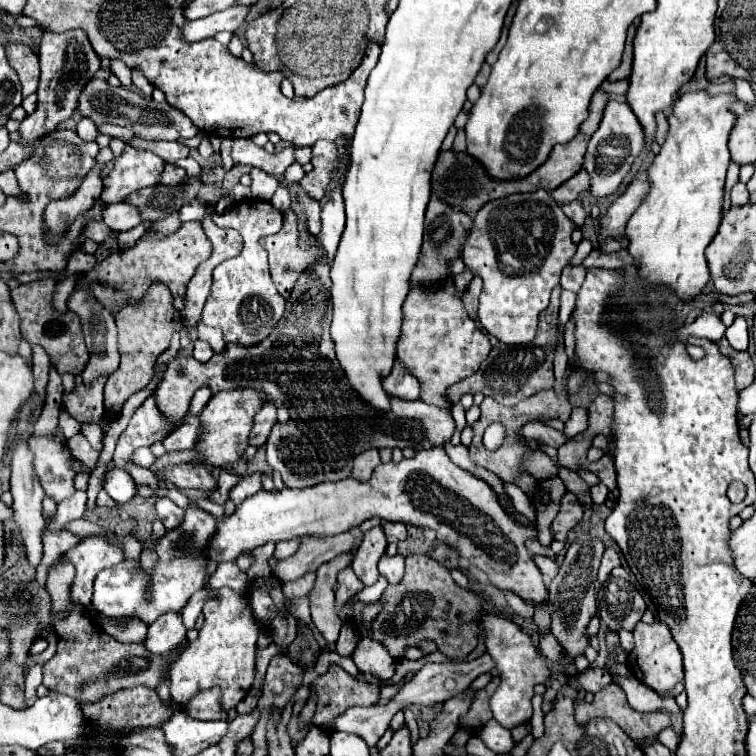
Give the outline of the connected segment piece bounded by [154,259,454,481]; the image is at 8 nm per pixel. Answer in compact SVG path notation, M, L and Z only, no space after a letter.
M318 259L310 267L306 267L294 285L294 291L286 299L286 311L282 319L278 321L276 329L260 343L256 345L240 345L240 343L228 343L224 353L214 355L208 363L198 363L194 357L176 357L170 361L166 375L158 389L154 391L156 397L156 407L160 415L168 421L174 423L182 419L190 407L190 399L194 391L206 383L212 383L212 393L218 393L222 389L234 389L234 387L258 387L260 391L264 389L266 395L270 395L276 403L284 405L290 413L290 419L298 425L298 429L314 443L318 457L322 459L322 467L326 473L328 481L342 481L352 475L352 465L356 455L368 451L368 449L382 449L382 447L412 447L412 449L422 449L422 447L434 447L434 445L444 445L452 433L454 433L454 419L448 411L422 403L422 399L408 401L408 399L398 399L394 395L388 395L390 399L390 411L378 411L370 403L366 403L360 393L350 385L344 369L340 367L338 359L334 357L334 341L330 337L330 321L332 321L332 295L330 295L330 265L324 259Z

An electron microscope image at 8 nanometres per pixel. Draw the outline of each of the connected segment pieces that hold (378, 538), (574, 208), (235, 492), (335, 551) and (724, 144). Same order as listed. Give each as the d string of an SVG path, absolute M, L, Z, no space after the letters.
M380 525L370 529L368 533L364 533L362 543L356 549L354 559L352 559L352 569L364 585L376 583L376 579L380 575L376 565L378 565L380 557L386 553L386 545L388 543L386 543L386 537L384 537L384 531Z
M574 199L574 201L570 201L570 203L564 203L562 209L564 209L564 213L566 213L578 227L582 227L582 223L584 223L584 219L586 219L586 211L582 209L580 201Z
M254 473L254 475L250 475L250 477L244 477L244 479L232 489L230 499L232 499L232 503L238 507L244 499L248 499L248 497L254 495L254 493L258 493L260 489L262 489L260 473Z
M344 531L334 537L302 537L302 545L294 557L282 559L276 565L276 577L286 583L302 577L308 571L316 571L322 563L338 557L340 553L350 553L356 547L356 535Z
M690 91L684 93L672 107L672 115L668 117L670 129L660 153L648 167L652 189L636 213L630 217L626 235L630 239L630 253L640 257L640 273L654 285L664 283L674 289L680 297L694 297L698 295L710 279L708 263L704 257L706 247L714 239L720 219L722 219L722 195L724 195L724 181L726 169L730 165L728 153L728 137L736 123L736 115L730 111L730 105L738 97L734 93L718 93L710 95L708 91Z

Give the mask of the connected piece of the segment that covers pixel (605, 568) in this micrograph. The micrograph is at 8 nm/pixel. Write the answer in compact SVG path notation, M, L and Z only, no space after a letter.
M606 549L604 557L602 557L602 565L600 565L600 569L598 569L598 581L604 583L606 577L610 575L610 571L612 571L614 567L618 567L618 565L620 565L618 553L616 553L614 549Z

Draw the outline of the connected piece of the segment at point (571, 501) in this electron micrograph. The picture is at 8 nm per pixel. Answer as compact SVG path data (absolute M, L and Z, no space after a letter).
M568 491L562 497L562 507L560 507L558 517L552 521L552 537L556 541L566 541L568 539L568 529L576 527L582 513L584 513L584 507L580 505L578 497Z

